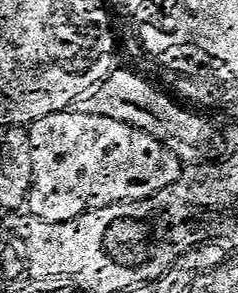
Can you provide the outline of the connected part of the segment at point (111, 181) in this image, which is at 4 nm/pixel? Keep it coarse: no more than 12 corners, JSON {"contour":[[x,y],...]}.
{"contour":[[68,111],[30,126],[25,209],[67,225],[180,177],[169,147]]}

